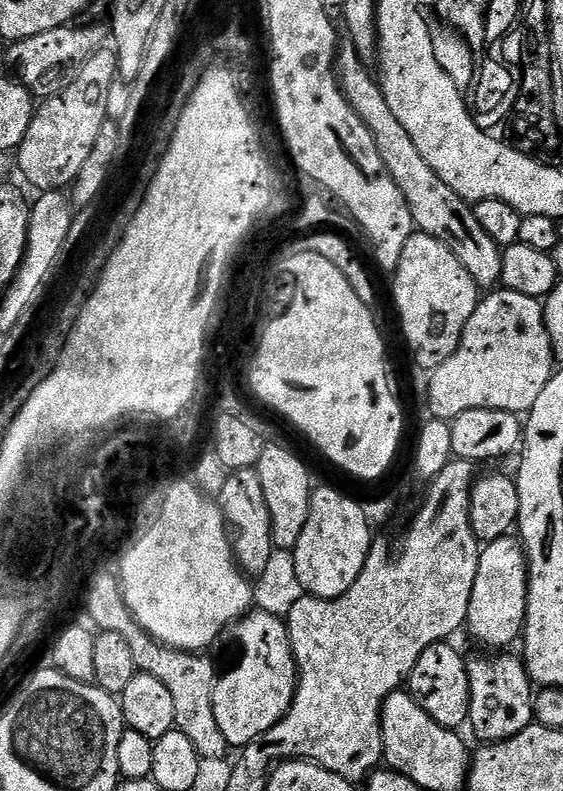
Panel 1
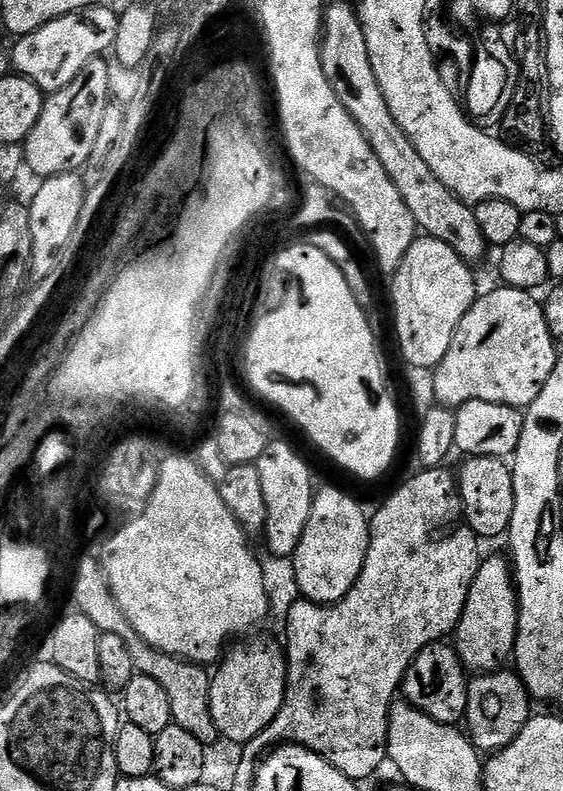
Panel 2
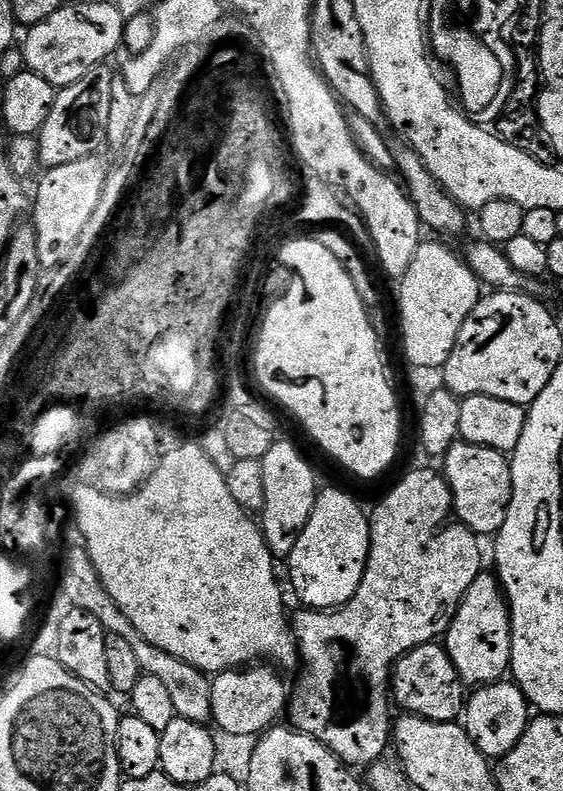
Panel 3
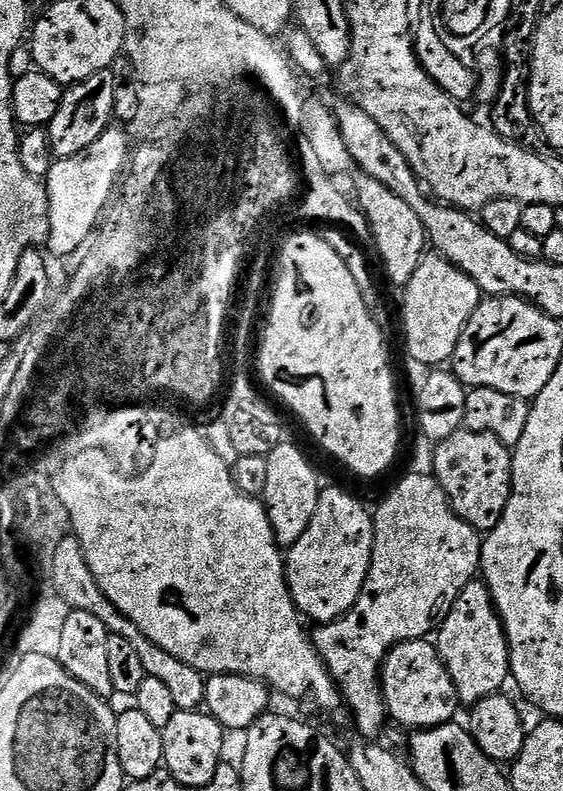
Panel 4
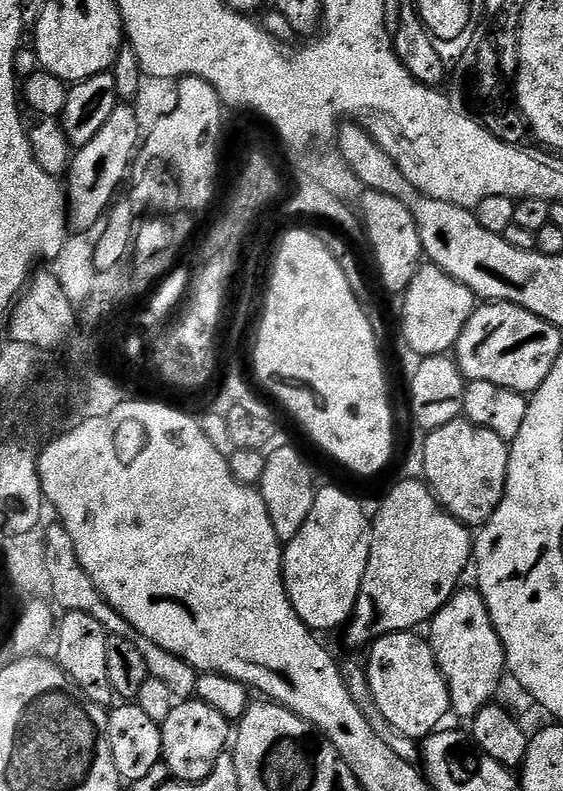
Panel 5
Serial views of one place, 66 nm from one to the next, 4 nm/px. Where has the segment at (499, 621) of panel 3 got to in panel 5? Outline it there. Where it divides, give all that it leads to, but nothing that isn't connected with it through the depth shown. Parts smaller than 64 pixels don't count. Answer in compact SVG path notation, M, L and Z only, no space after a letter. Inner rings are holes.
M472 586L461 587L448 599L446 606L442 606L440 613L432 617L431 628L430 643L448 683L451 711L467 718L476 717L497 699L500 679L506 676L504 647L480 591Z

